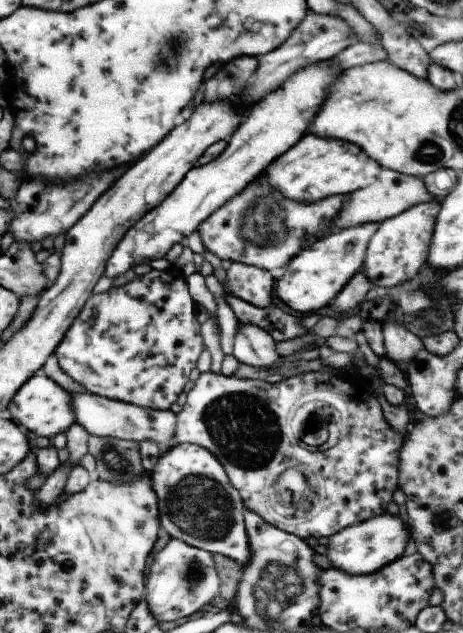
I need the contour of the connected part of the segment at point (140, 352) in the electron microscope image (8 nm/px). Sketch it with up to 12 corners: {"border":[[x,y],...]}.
{"border":[[185,279],[90,295],[54,350],[92,394],[168,410],[205,348]]}

